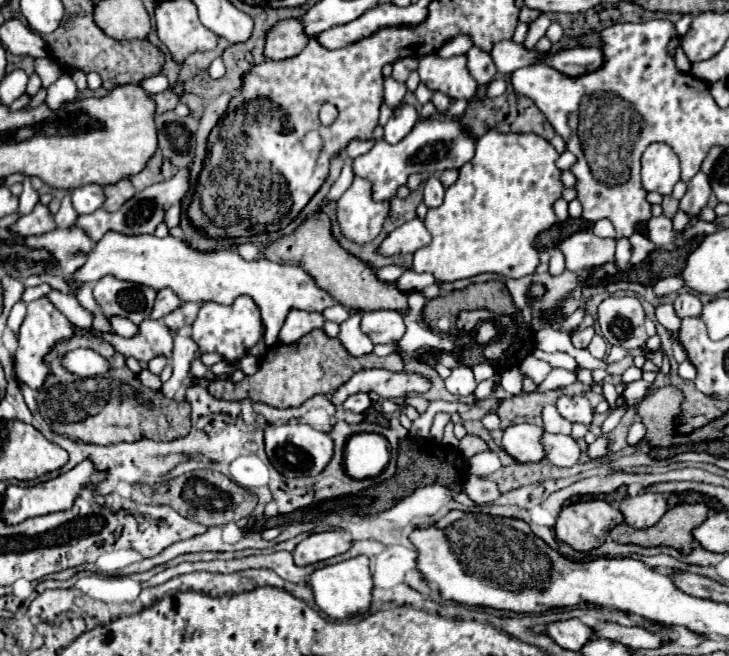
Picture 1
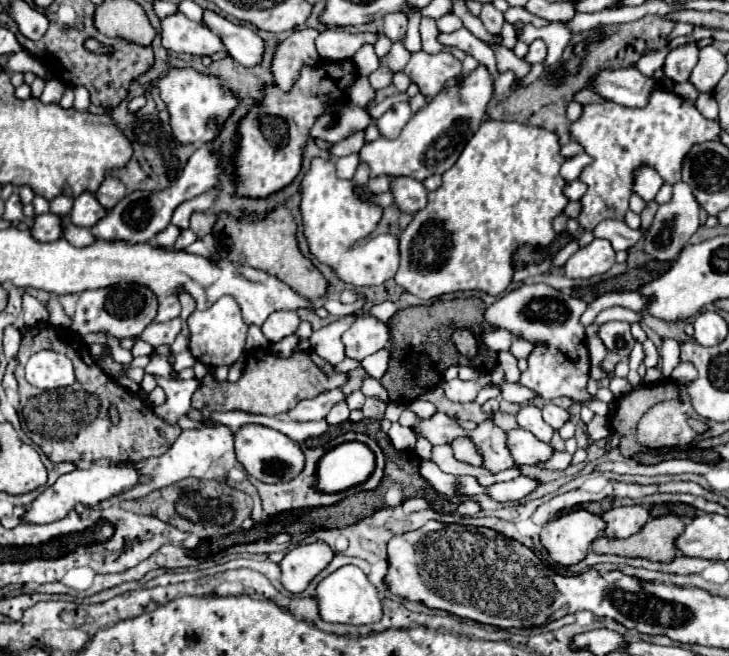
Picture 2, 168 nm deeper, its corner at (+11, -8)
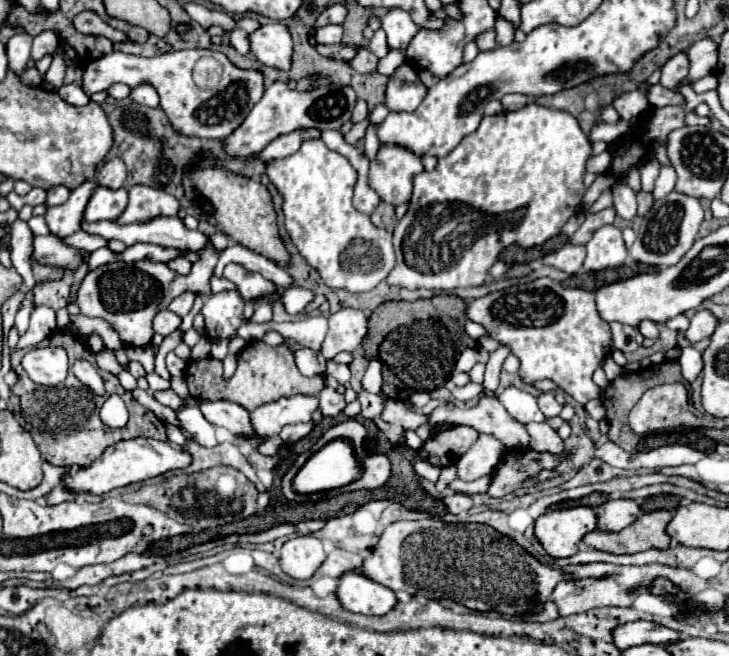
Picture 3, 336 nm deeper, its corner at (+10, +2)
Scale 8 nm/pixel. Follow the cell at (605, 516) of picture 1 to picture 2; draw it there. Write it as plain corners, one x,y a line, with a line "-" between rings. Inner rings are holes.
581,508
545,524
541,532
541,544
557,564
571,566
581,562
587,556
591,542
603,534
603,518

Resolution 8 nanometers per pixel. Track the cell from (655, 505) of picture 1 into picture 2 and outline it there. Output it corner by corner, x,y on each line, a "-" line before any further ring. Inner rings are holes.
643,506
611,508
603,514
603,520
607,522
605,534
609,538
629,538
637,534
649,522
649,518
649,510

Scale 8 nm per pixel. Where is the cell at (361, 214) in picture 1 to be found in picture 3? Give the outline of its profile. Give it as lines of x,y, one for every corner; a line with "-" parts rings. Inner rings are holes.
320,138
304,140
296,154
266,162
266,174
282,194
284,228
292,244
318,270
326,286
370,292
387,278
394,268
392,233
374,226
369,215
353,206
356,172
350,178
350,162
342,154
330,150

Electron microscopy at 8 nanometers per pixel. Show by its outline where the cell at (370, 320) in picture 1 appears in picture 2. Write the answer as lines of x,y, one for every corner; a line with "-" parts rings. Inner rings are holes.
359,318
343,334
343,344
345,344
347,358
363,360
391,344
389,324
377,318

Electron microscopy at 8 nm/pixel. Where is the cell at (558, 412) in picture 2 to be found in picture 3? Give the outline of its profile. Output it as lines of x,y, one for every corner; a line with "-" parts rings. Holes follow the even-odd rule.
542,392
540,396
538,396
538,406
540,406
540,410
544,412
544,416
558,416
560,414
560,410
562,410
562,406
556,402
556,398
554,398
554,392

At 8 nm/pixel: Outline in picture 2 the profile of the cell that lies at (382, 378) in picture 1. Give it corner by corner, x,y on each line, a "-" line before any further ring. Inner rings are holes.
335,388
335,390
329,390
329,392
323,392
319,394
317,398
313,400
301,400
293,410
289,410
289,418
295,420
295,422
307,422
307,420
323,420
329,410
347,400
347,396
341,392
341,388

